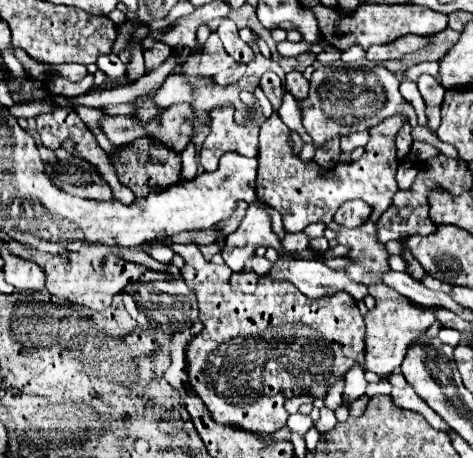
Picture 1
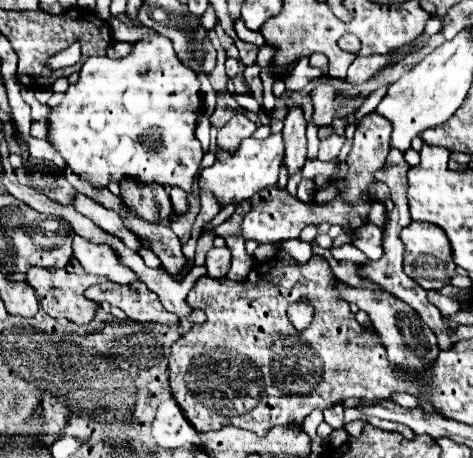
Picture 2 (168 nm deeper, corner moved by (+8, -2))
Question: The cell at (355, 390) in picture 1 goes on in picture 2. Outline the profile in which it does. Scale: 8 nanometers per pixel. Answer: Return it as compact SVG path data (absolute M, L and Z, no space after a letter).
M334 405L328 411L324 411L324 421L332 427L332 429L340 429L344 427L344 409L342 405Z

